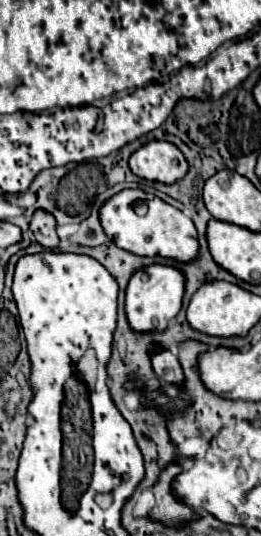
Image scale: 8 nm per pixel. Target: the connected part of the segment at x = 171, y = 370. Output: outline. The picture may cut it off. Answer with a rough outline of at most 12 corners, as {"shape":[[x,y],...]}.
{"shape":[[170,351],[152,357],[152,369],[164,383],[182,383],[182,367]]}

